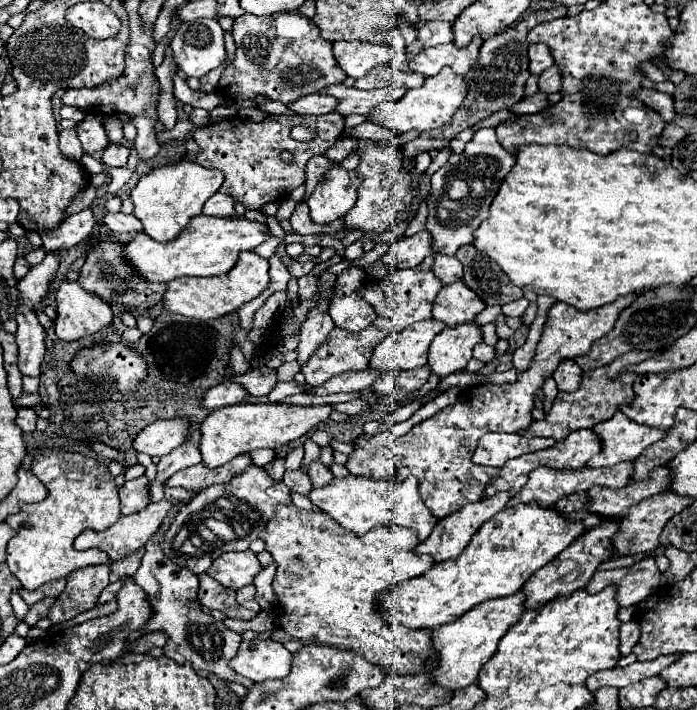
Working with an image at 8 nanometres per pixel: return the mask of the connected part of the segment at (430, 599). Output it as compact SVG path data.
M536 503L504 509L476 531L456 559L436 563L424 575L390 587L390 591L380 597L380 609L388 613L388 621L408 629L436 629L452 623L482 601L520 591L530 575L550 563L580 537L582 531L582 523L570 523L558 511L542 509Z

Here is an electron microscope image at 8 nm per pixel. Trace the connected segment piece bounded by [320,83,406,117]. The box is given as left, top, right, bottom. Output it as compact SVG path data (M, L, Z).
M338 83L338 85L322 89L320 93L338 99L336 113L340 113L342 117L348 117L352 113L356 113L356 115L368 115L380 103L398 101L406 93L406 89L404 87L400 87L400 89L396 89L396 87L384 87L384 89L360 91L356 87L346 87L346 85Z

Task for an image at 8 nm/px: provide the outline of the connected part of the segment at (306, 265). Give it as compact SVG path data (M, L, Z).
M282 241L276 249L276 254L282 259L290 274L296 278L309 274L316 264L313 261L299 262L286 253L286 243Z

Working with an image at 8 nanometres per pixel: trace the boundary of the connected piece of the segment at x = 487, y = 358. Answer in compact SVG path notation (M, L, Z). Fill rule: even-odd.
M478 343L478 345L474 347L474 357L480 359L482 363L490 363L490 361L494 361L496 351L494 351L494 347L488 347L486 343Z

